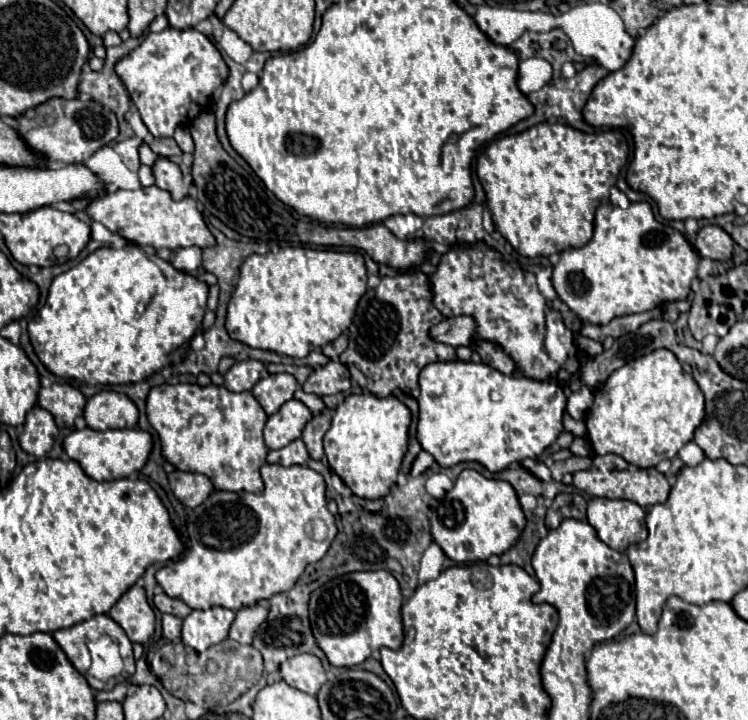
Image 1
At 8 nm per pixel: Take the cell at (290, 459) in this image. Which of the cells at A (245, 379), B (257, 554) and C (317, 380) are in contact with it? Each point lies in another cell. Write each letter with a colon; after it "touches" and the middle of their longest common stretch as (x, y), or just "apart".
A: apart
B: touches (285, 465)
C: apart

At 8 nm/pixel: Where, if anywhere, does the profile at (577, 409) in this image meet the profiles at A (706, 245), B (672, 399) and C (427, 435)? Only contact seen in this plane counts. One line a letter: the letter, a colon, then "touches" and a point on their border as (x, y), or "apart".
A: apart
B: touches (591, 405)
C: touches (566, 402)

